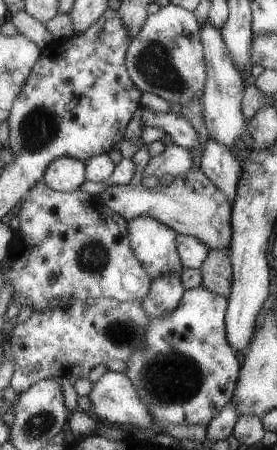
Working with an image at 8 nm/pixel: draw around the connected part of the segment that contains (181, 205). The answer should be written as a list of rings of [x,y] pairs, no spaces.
[[[191,168],[187,173],[176,177],[169,185],[156,185],[152,188],[143,187],[138,184],[133,185],[115,185],[115,187],[107,187],[103,193],[99,195],[100,201],[103,201],[109,209],[123,215],[125,219],[131,221],[139,215],[149,215],[172,227],[178,234],[197,237],[209,247],[209,249],[227,249],[231,245],[231,201],[224,192],[209,179],[202,168]]]

